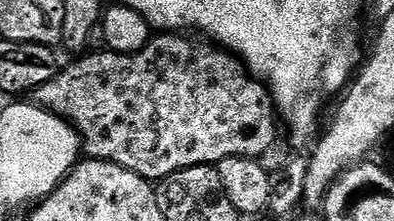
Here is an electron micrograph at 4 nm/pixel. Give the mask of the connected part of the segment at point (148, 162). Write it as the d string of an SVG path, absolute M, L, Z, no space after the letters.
M154 34L150 41L138 53L116 53L109 50L94 50L89 54L79 55L70 65L63 67L52 78L52 82L44 82L32 94L35 104L41 104L49 112L64 117L69 124L74 125L84 145L87 157L95 160L107 160L113 164L124 166L136 174L140 174L145 180L161 182L174 172L183 172L185 168L195 168L201 164L217 166L224 158L236 158L237 156L249 156L251 158L265 157L265 152L278 140L278 124L280 116L276 111L273 96L269 88L261 80L254 79L246 70L246 65L232 52L211 42L206 38L195 38L190 34Z

